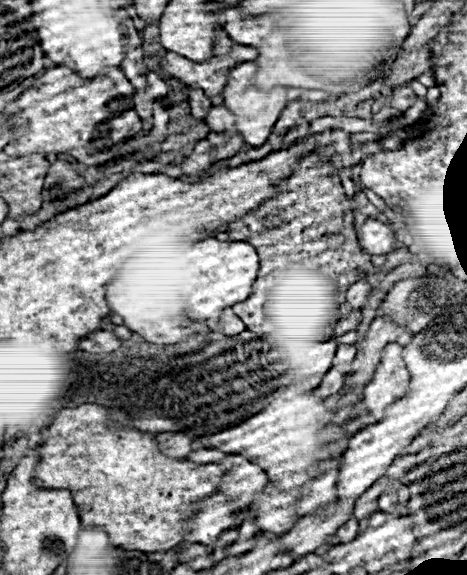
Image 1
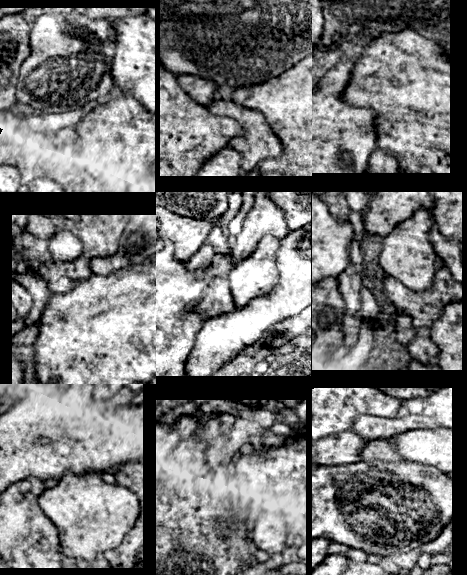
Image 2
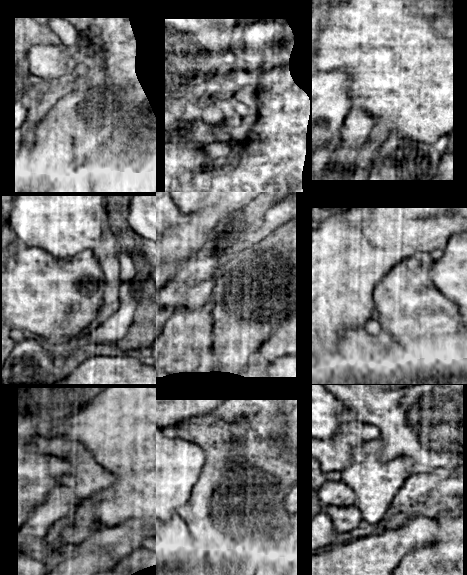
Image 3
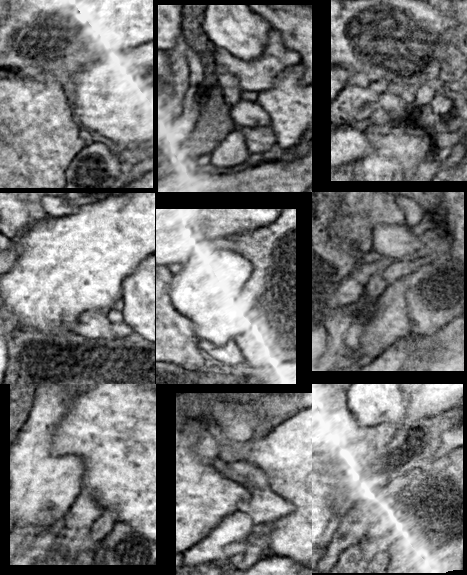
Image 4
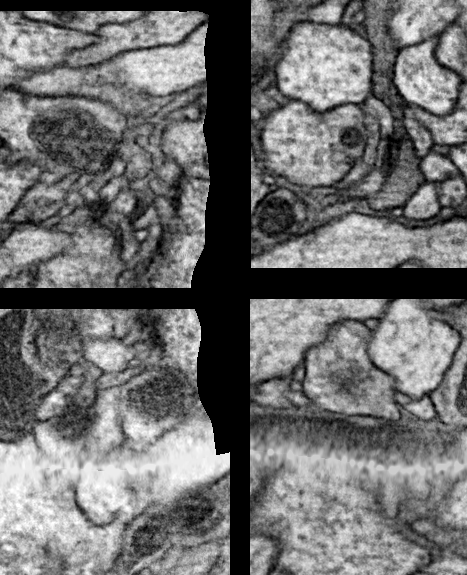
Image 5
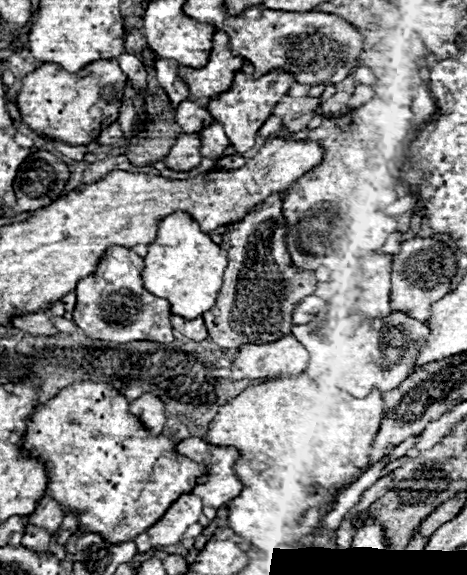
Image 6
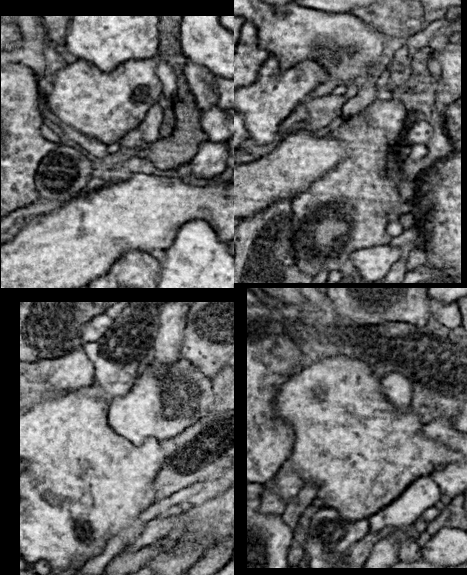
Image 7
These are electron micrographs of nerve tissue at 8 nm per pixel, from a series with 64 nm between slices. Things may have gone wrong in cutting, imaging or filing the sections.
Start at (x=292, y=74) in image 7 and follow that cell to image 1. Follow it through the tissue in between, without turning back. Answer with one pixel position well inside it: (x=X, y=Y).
(x=256, y=113)

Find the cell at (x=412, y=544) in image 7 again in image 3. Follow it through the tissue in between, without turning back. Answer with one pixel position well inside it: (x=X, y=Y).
(x=40, y=550)

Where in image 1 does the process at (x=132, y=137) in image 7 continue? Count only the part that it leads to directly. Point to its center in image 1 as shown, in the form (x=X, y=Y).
(x=144, y=103)

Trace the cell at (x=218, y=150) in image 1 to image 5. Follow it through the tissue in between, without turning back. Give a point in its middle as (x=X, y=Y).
(x=453, y=193)

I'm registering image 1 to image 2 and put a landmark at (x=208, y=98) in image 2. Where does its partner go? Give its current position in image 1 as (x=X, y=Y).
(x=191, y=449)

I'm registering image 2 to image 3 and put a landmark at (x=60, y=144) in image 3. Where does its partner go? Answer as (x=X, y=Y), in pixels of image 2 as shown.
(x=278, y=213)

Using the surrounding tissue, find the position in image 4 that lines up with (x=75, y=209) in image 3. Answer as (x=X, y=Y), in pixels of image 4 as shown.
(x=144, y=0)

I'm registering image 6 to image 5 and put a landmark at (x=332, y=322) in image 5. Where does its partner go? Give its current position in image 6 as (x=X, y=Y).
(x=99, y=250)

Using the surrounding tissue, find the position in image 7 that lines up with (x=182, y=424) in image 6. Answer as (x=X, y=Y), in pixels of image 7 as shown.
(x=426, y=408)

